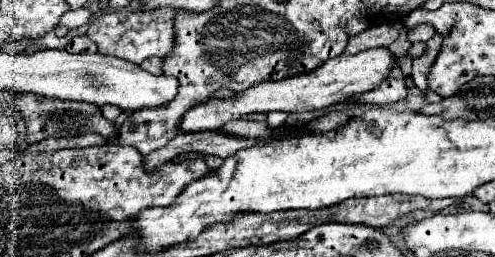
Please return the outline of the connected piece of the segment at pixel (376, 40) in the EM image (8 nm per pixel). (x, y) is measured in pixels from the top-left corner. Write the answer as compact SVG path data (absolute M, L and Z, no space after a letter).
M380 23L364 29L364 33L354 35L344 49L346 55L356 55L360 51L368 51L374 47L388 47L402 31L402 23Z

